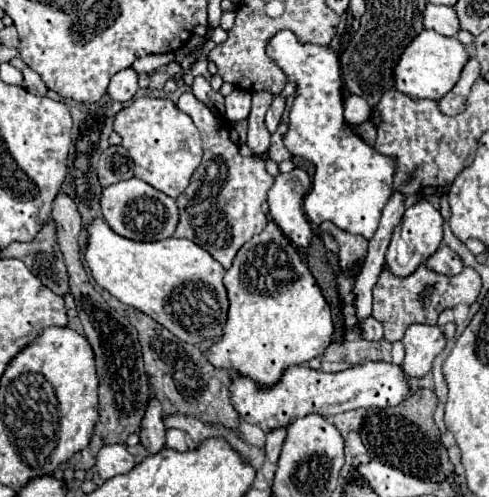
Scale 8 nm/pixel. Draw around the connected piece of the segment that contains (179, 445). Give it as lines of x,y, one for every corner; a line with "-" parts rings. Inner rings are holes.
168,429
166,431
166,447
176,449
176,451
186,451
188,445
186,445
184,433
180,429

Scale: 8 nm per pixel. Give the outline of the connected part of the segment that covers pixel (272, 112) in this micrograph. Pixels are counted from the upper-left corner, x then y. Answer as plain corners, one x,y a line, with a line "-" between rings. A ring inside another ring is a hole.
276,95
274,101
272,101
272,105
270,105
270,109
268,109
268,113
266,113
266,121
264,121
264,123
266,123
266,129
268,129
270,133
276,131
282,113
284,113
284,97

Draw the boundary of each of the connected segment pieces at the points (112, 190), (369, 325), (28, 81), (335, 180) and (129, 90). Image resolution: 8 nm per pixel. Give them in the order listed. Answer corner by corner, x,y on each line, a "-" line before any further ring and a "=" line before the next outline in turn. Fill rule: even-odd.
126,179
118,181
102,191
102,213
106,223
112,227
114,233
132,239
132,241
160,241
172,237
178,225
178,205
176,199
160,193
152,185
142,179
=
372,315
366,317
366,319
362,319
360,337
366,339
366,341
380,341
382,339
382,325
=
12,59
10,61
16,69
20,69
22,71
22,75
24,75
24,89
26,91
30,91
32,95
46,95
46,85
44,85
44,81
40,79
40,75
36,73
36,71
32,71
22,59
=
282,29
278,31
266,45
266,55
284,71
286,79
290,83
296,83
294,103
290,107
290,121
288,131
282,135
284,147
296,155
304,157
314,163
316,173
312,177
312,189
304,197
304,213
314,225
320,225
324,221
331,221
348,233
358,233
366,239
372,239
372,235
378,229
380,213
384,205
388,203
388,197
392,195
392,179
396,173
396,161
388,155
378,153
372,145
368,145
352,125
344,119
344,93
342,93
342,75
340,75
340,61
336,51
332,51
330,45
314,45
314,43
300,43
300,39
290,31
=
128,67
128,69
122,69
120,73
114,73
112,79
110,79
110,85
108,85
108,95
114,99
114,101
130,101
138,91
138,73

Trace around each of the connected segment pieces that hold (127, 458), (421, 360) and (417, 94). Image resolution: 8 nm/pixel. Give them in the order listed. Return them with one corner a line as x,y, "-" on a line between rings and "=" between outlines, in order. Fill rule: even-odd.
104,445
98,451
98,457
96,457
98,475
104,481
110,479
110,477
114,477
114,475
128,473
134,465
136,465
134,457
128,453
126,445
=
416,323
406,329
402,343
406,347
406,359
402,363
404,373
408,377
424,377
434,357
444,349
446,337
438,325
=
422,31
402,53
394,69
396,89
414,97
414,99
432,99
440,101
458,81
462,67
470,59
466,47
456,37
444,37
436,31

